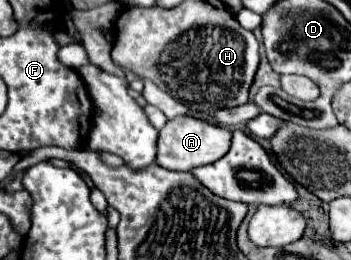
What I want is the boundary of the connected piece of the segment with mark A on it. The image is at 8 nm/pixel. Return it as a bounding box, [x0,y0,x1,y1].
[157,116,231,170]

